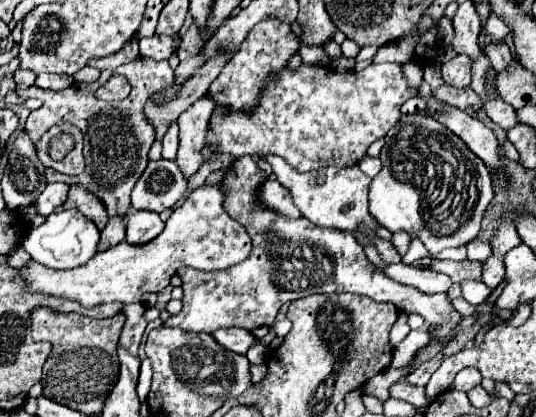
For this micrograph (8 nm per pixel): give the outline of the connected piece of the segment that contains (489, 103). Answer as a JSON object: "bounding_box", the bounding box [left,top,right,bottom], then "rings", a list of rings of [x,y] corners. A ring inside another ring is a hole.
{"bounding_box":[482,96,518,130],"rings":[[[486,96],[486,98],[482,100],[482,108],[484,108],[484,112],[490,116],[490,120],[496,122],[496,124],[500,124],[504,130],[512,128],[514,122],[518,122],[518,120],[516,120],[516,114],[514,114],[514,108],[508,106],[500,96],[498,96],[498,98],[488,98],[488,96]]]}

